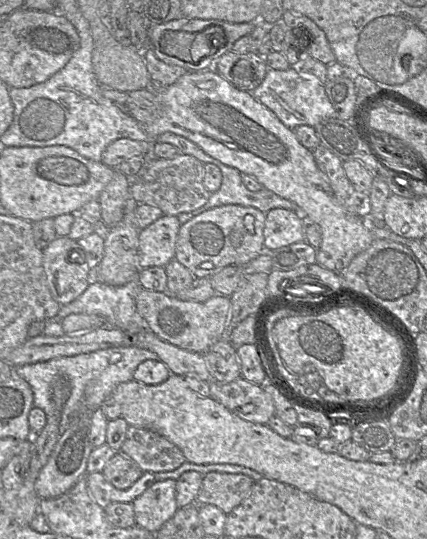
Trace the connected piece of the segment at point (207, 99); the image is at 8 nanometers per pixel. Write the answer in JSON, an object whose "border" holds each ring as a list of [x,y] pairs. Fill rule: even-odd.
{"border":[[[208,69],[187,73],[172,85],[155,93],[160,102],[161,116],[142,125],[147,136],[156,139],[165,132],[183,136],[196,143],[209,156],[254,177],[265,189],[297,204],[303,214],[308,215],[321,229],[321,244],[317,249],[316,263],[339,274],[356,255],[372,244],[372,221],[350,213],[339,203],[327,176],[318,168],[313,152],[304,147],[294,130],[286,127],[276,114],[256,100],[251,92],[237,89],[214,69]]]}

